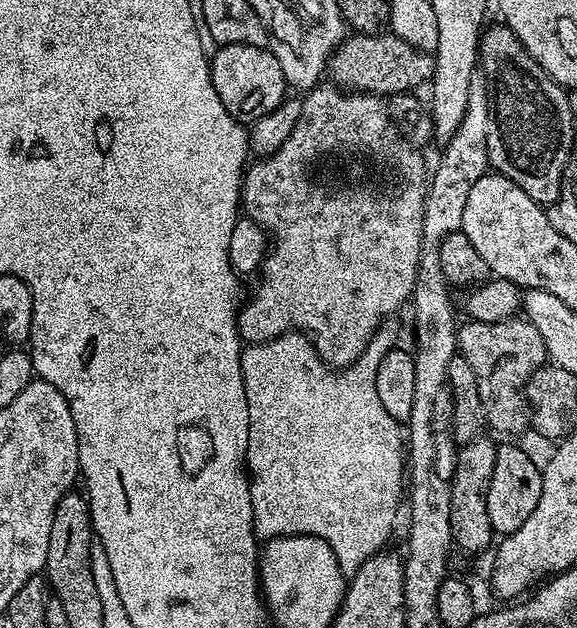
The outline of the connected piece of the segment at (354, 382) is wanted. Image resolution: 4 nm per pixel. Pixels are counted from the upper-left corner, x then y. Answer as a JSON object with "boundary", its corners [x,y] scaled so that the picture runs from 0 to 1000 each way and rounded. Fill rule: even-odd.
{"boundary":[[[666,524],[653,525],[638,541],[631,559],[605,584],[582,589],[568,583],[548,562],[541,541],[527,530],[494,530],[478,540],[464,540],[458,546],[438,546],[421,554],[416,567],[419,594],[423,596],[423,618],[426,639],[433,651],[433,683],[430,685],[430,728],[426,748],[433,758],[430,777],[437,793],[437,844],[452,860],[482,858],[487,852],[542,852],[562,858],[582,884],[594,908],[615,911],[653,881],[667,876],[672,850],[679,846],[679,831],[686,826],[686,806],[693,801],[693,774],[704,769],[704,705],[697,697],[697,680],[679,667],[676,658],[662,648],[655,635],[650,596],[655,592],[657,576],[671,559],[679,557],[683,545]]]}

